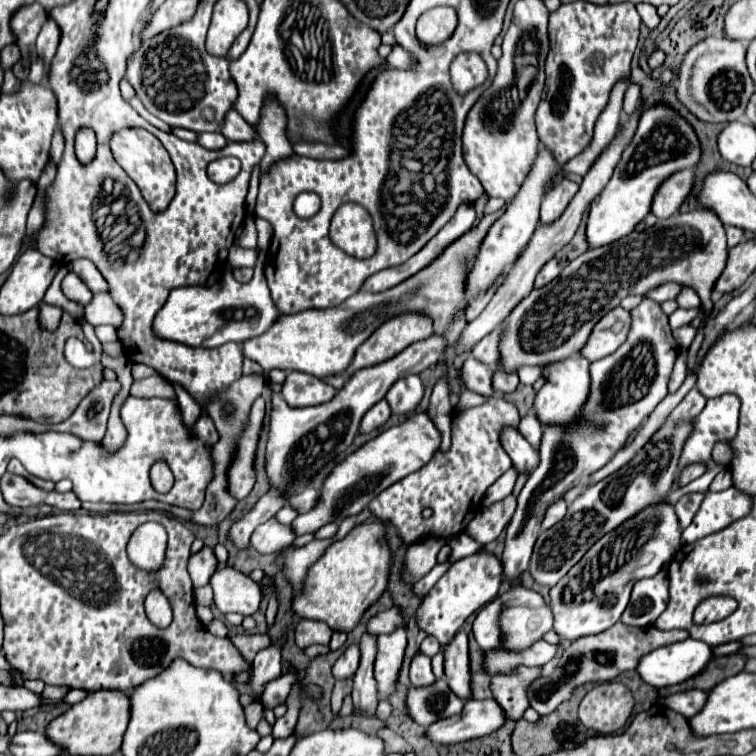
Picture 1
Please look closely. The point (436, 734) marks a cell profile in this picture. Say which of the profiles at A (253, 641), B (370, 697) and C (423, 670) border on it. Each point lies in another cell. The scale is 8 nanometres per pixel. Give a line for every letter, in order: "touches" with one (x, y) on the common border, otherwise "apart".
A: apart
B: apart
C: apart

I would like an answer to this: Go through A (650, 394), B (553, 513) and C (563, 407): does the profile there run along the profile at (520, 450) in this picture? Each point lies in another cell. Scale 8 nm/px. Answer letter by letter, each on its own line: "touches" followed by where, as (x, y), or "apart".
A: touches (538, 460)
B: apart
C: apart

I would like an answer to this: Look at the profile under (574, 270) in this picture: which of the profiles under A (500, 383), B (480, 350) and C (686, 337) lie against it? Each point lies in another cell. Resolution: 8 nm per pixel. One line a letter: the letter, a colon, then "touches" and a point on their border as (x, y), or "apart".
A: touches (507, 372)
B: touches (499, 343)
C: touches (693, 339)

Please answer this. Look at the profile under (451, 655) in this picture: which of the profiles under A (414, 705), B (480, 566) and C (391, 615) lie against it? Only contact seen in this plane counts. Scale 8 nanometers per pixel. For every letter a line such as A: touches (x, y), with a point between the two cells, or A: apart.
A: touches (452, 690)
B: touches (452, 638)
C: apart

